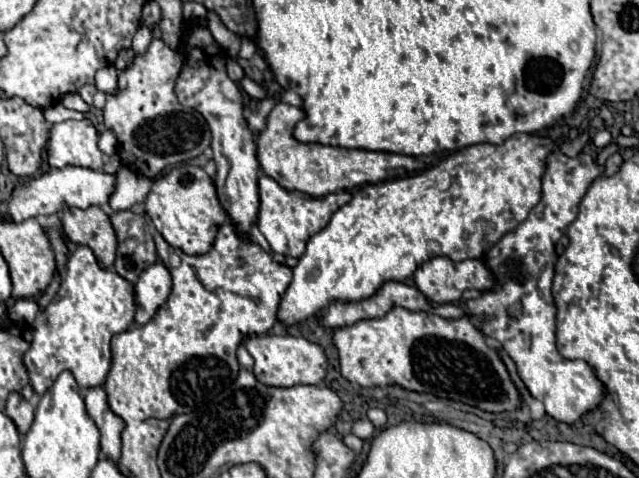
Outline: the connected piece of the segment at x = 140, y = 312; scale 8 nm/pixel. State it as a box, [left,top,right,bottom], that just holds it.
[134,262,172,324]

